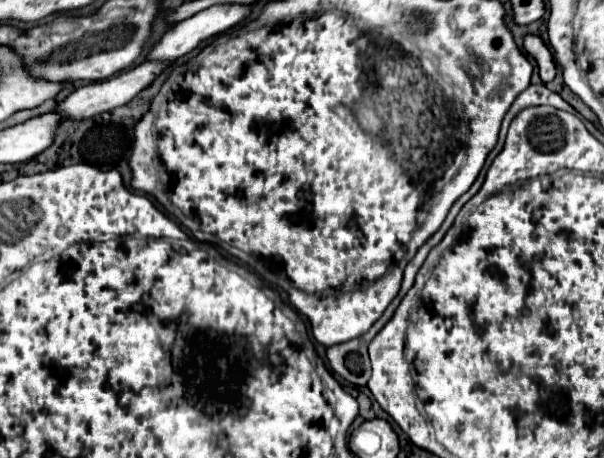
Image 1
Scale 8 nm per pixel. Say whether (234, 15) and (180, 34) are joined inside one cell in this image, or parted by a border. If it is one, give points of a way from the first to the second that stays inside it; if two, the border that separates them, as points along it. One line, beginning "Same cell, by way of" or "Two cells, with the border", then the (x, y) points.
Same cell, by way of (223, 20)

